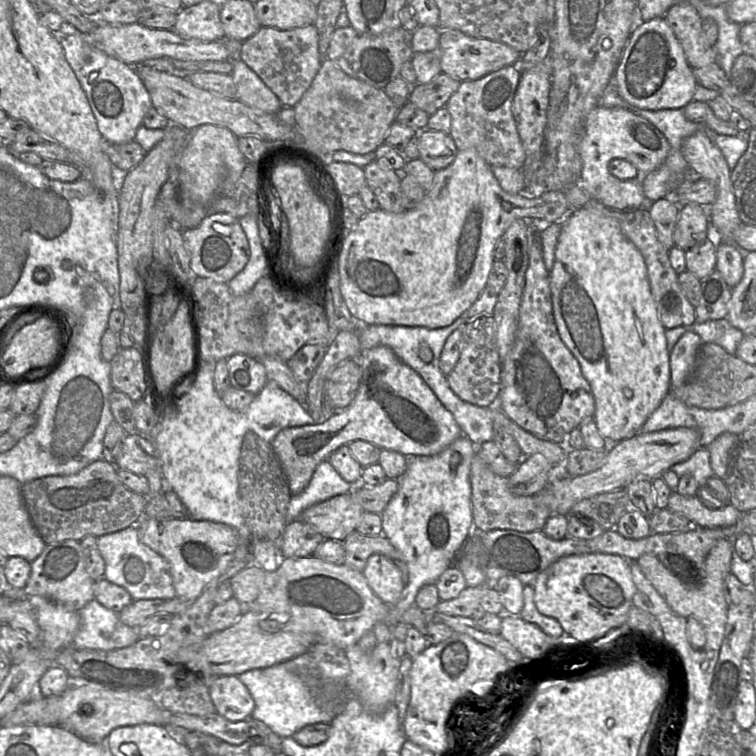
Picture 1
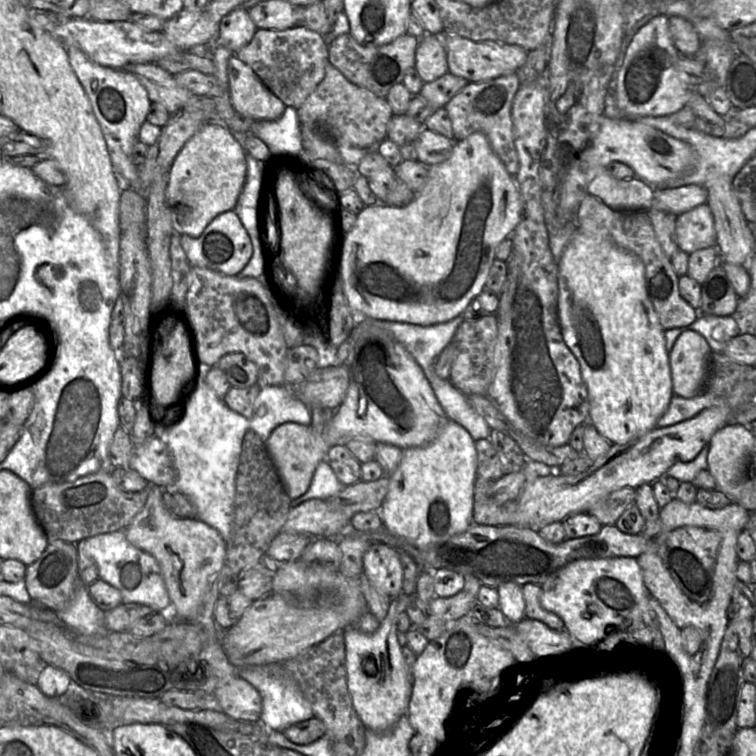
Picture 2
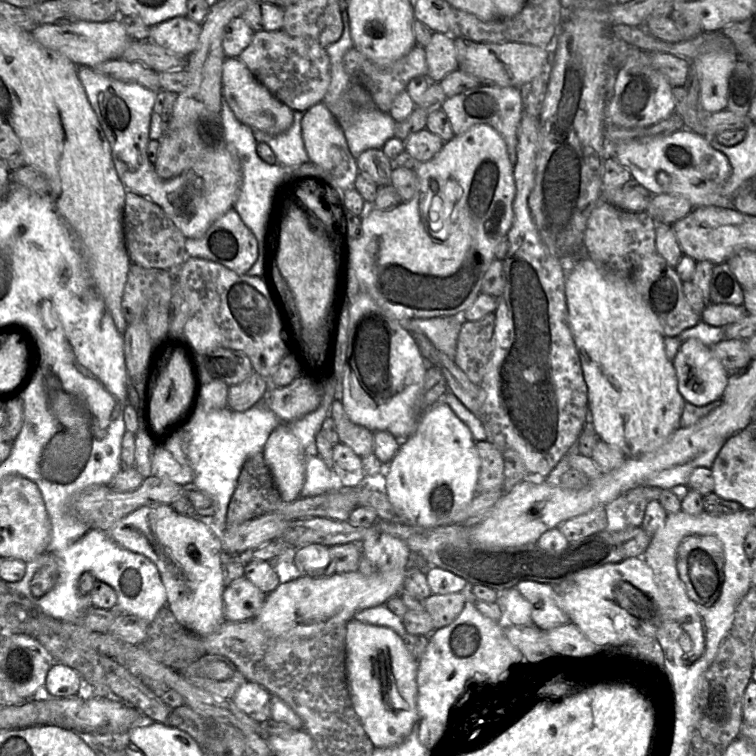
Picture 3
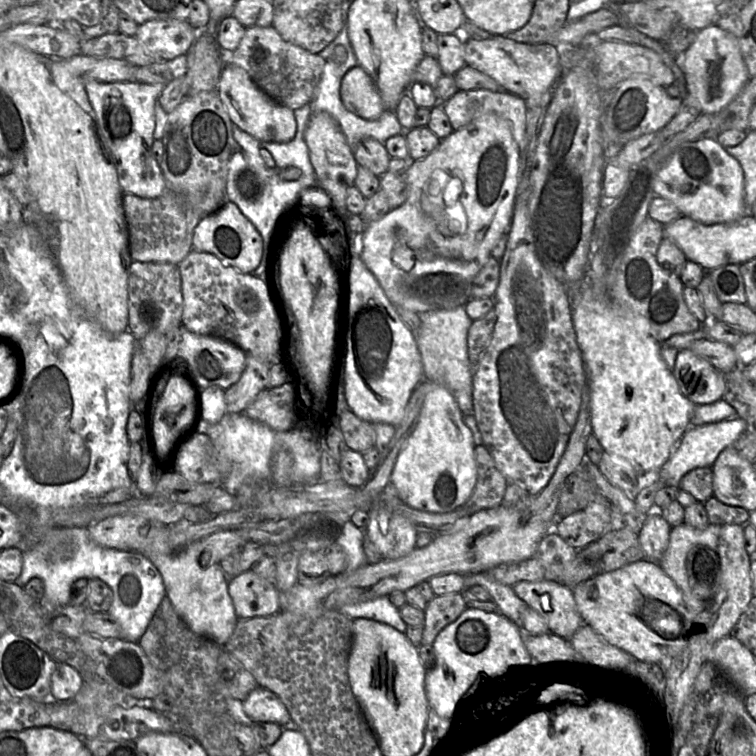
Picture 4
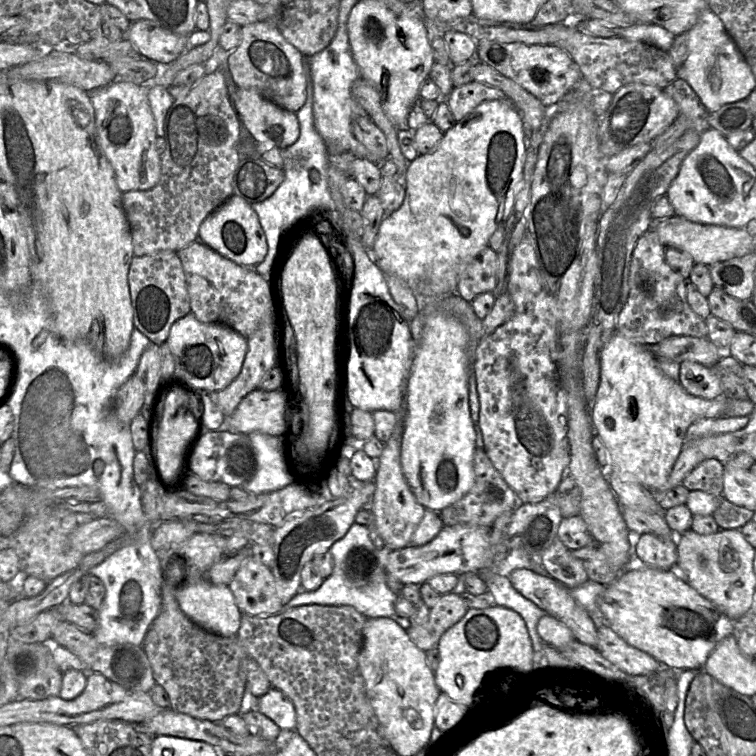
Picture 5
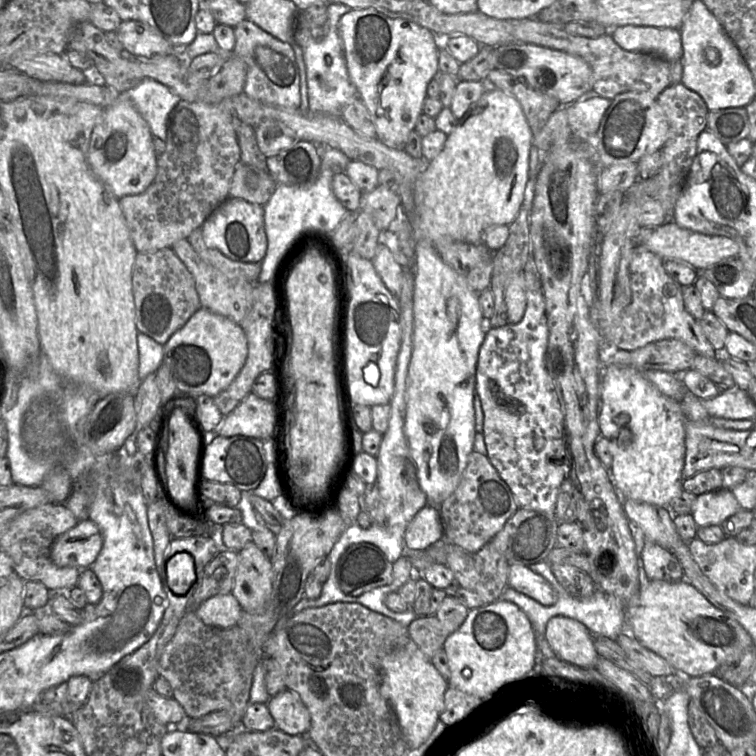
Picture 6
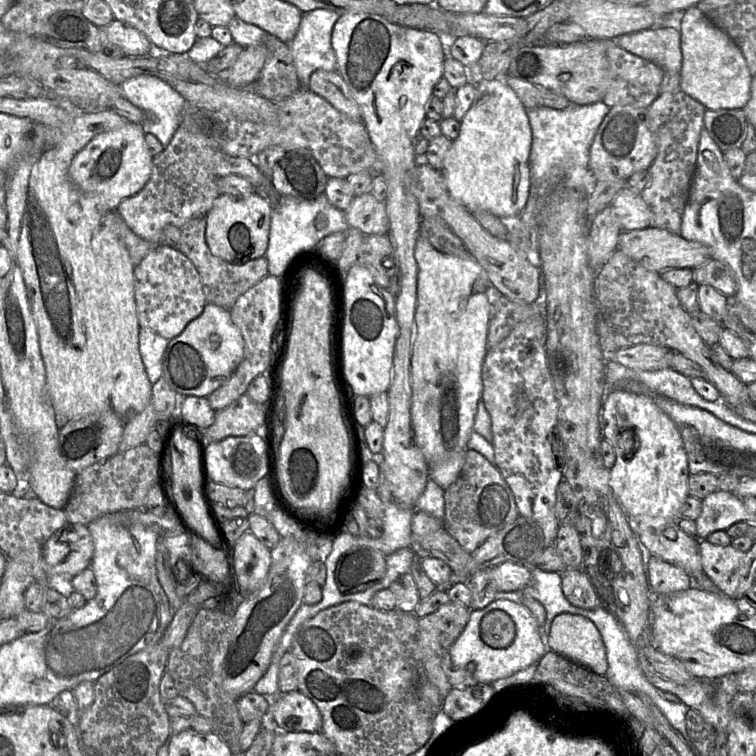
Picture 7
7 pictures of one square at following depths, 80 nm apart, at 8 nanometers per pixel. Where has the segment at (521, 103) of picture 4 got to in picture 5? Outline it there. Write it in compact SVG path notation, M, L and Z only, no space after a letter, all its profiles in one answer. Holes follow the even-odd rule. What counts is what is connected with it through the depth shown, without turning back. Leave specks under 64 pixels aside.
M472 80L452 89L446 101L456 122L461 121L484 101L507 99L498 88Z

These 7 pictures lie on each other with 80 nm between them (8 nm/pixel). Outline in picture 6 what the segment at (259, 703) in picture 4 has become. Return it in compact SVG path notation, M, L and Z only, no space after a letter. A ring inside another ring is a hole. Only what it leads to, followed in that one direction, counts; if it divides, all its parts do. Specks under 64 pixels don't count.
M282 690L266 703L278 729L288 735L306 735L310 729L310 713L299 694Z

